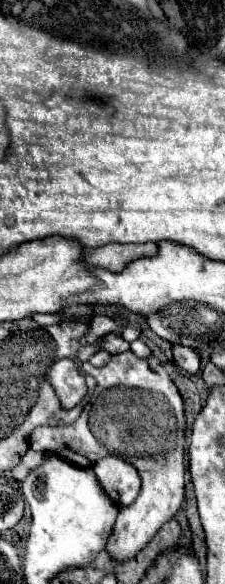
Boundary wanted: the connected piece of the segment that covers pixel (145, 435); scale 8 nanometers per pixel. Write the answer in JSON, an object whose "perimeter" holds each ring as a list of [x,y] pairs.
{"perimeter":[[[125,351],[111,357],[111,363],[105,367],[93,367],[91,363],[83,363],[83,371],[93,375],[97,381],[97,389],[93,393],[91,403],[85,405],[79,419],[65,427],[37,427],[29,439],[29,447],[41,453],[57,453],[57,457],[77,465],[77,467],[91,467],[97,459],[107,455],[117,455],[127,463],[137,467],[141,477],[141,489],[137,499],[129,507],[119,509],[119,517],[109,537],[107,551],[117,559],[117,563],[125,563],[125,559],[133,559],[141,547],[153,539],[153,535],[175,517],[185,501],[185,415],[183,415],[183,399],[161,367],[157,357],[139,359],[133,351]]]}

